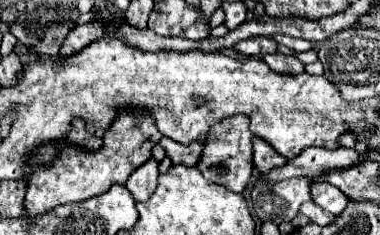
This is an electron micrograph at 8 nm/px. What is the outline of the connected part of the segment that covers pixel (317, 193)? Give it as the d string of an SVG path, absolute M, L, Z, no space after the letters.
M323 181L311 185L311 199L313 199L313 203L317 203L319 207L327 209L333 215L339 215L349 201L347 195L343 195L337 187L323 183Z

